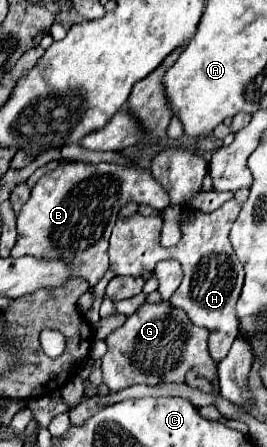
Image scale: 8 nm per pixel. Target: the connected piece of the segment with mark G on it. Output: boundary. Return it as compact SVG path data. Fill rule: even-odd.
M145 302L127 322L113 330L107 342L107 354L103 356L103 382L111 392L129 388L133 384L155 386L161 382L185 382L185 374L195 368L197 374L209 382L217 376L217 362L207 352L207 330L189 322L183 310L173 308L169 302L149 304Z

